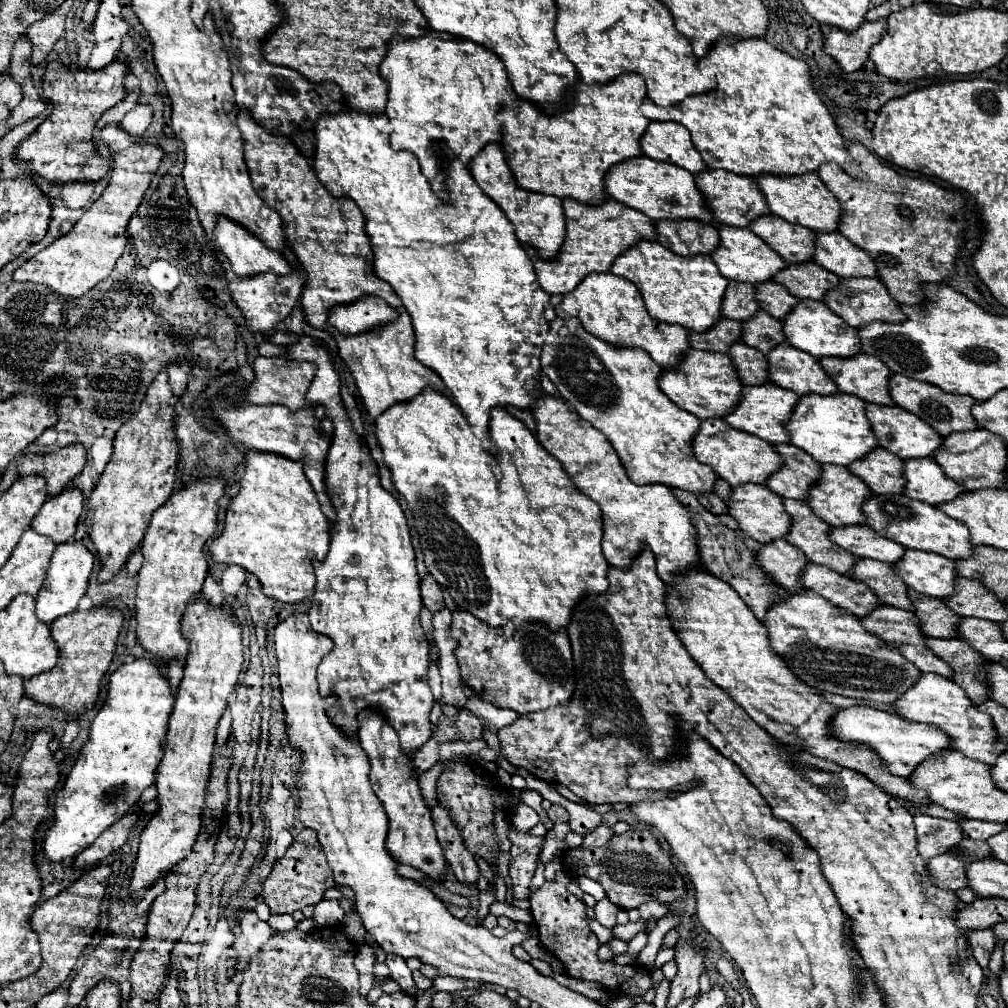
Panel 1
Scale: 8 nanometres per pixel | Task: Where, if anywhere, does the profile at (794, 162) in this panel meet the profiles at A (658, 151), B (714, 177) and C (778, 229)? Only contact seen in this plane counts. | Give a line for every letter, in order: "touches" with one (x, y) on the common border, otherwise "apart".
A: touches (689, 135)
B: touches (731, 172)
C: apart

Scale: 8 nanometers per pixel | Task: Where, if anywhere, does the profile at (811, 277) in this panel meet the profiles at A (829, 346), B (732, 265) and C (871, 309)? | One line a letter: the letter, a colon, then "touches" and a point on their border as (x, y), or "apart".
A: touches (811, 299)
B: touches (779, 272)
C: touches (831, 289)

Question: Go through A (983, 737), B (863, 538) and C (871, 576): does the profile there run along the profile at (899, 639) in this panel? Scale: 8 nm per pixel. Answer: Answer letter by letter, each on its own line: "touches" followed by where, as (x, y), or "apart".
A: touches (939, 675)
B: apart
C: touches (898, 607)

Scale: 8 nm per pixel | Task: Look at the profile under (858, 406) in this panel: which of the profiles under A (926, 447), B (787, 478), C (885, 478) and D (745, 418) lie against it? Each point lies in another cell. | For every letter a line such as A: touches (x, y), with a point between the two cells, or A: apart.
A: touches (871, 425)
B: touches (806, 452)
C: touches (862, 457)
D: touches (789, 420)

